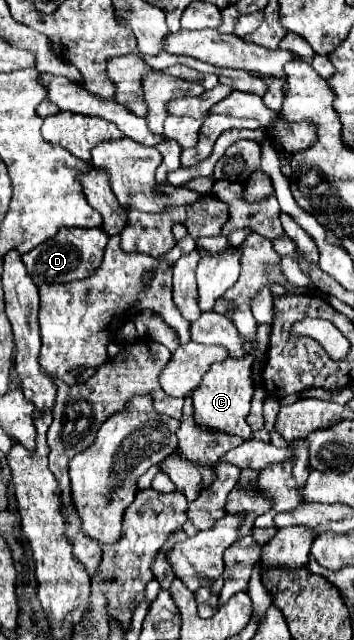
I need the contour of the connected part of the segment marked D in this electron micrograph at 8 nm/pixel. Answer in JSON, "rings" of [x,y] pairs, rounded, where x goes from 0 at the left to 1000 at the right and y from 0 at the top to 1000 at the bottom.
{"rings":[[[184,356],[155,372],[121,378],[88,394],[65,397],[65,413],[88,431],[88,438],[116,444],[184,444],[229,434],[251,434],[274,422],[291,406],[291,391],[302,384],[308,369],[285,356]]]}

